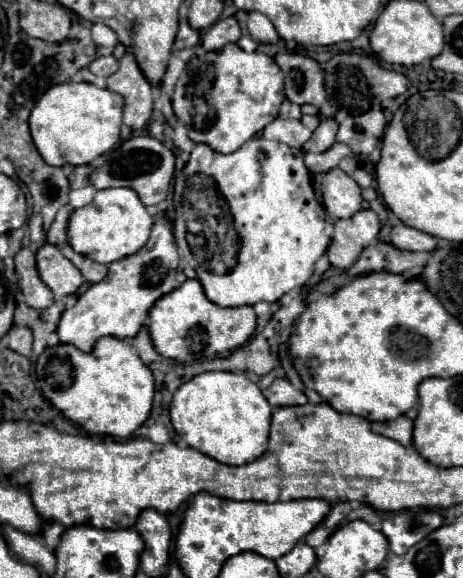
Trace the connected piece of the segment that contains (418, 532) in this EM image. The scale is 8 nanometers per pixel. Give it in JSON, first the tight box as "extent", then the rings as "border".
{"extent":[381,509,443,555],"border":[[[411,509],[381,523],[381,533],[389,541],[389,549],[395,555],[407,553],[413,545],[429,537],[443,525],[443,515],[431,509]]]}

